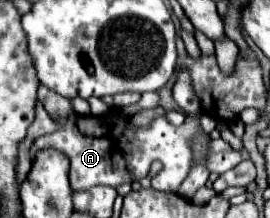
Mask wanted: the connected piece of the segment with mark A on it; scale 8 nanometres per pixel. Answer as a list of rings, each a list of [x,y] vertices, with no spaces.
[[[110,113],[104,119],[70,115],[68,119],[62,119],[58,123],[62,125],[62,129],[36,139],[34,147],[30,149],[30,155],[34,157],[40,149],[48,147],[66,153],[70,157],[70,185],[76,191],[90,189],[94,185],[118,187],[124,181],[138,181],[140,177],[150,175],[150,165],[154,161],[160,161],[162,169],[152,177],[152,187],[158,191],[176,193],[192,167],[194,159],[190,143],[200,129],[200,123],[196,119],[188,119],[184,125],[174,127],[164,117],[154,119],[148,129],[128,129],[128,117],[122,113]]]

